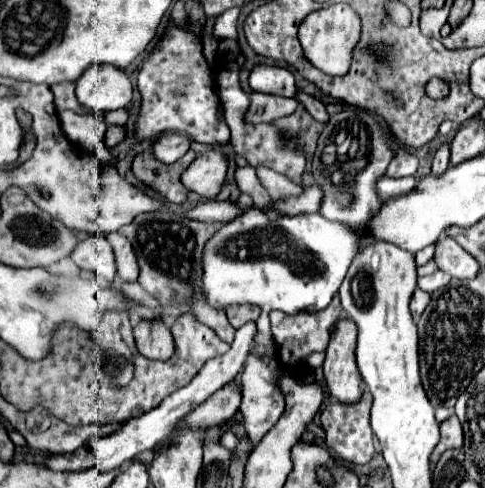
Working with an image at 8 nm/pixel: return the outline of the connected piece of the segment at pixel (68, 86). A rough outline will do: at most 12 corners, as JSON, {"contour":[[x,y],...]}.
{"contour":[[63,81],[51,87],[57,111],[91,115],[75,99],[75,83]]}

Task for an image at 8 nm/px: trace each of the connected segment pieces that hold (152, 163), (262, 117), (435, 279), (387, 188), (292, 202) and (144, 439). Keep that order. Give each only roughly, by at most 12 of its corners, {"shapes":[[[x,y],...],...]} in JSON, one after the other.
{"shapes":[[[153,151],[135,155],[131,171],[169,203],[183,203],[181,175],[195,153],[167,165]],[[251,93],[247,121],[271,123],[291,115],[297,99]],[[443,271],[419,277],[419,289],[433,293],[449,283]],[[415,177],[379,181],[377,193],[383,201],[409,193]],[[317,185],[305,187],[299,197],[271,203],[285,215],[315,213],[321,203]],[[257,329],[209,359],[189,385],[75,453],[49,455],[51,471],[119,469],[165,441],[195,405],[233,381]]]}

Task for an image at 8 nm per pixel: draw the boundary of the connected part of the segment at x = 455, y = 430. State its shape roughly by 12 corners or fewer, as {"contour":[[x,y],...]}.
{"contour":[[455,415],[441,423],[441,439],[431,453],[463,445],[463,427]]}

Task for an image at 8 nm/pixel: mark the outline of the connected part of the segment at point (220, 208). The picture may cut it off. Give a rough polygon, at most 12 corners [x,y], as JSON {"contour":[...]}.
{"contour":[[203,201],[185,215],[231,221],[243,211],[229,201]]}

